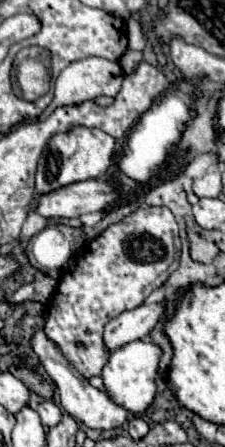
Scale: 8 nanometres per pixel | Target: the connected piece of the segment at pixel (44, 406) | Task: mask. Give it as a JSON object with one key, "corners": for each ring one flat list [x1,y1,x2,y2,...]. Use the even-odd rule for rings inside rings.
{"corners":[[43,400,43,402,37,406,37,412,39,412,41,422,43,422,45,426,55,426,55,424,59,424,59,420,61,420,61,416,63,416,61,408,59,408,53,400]]}

